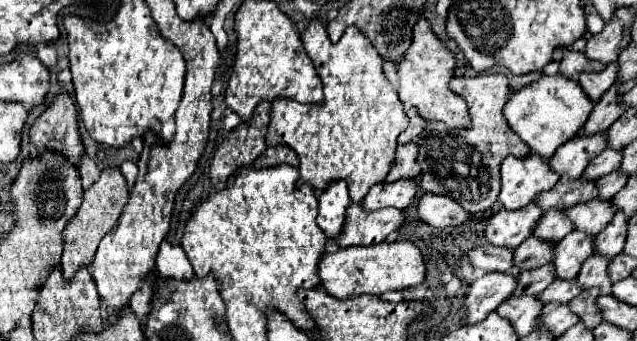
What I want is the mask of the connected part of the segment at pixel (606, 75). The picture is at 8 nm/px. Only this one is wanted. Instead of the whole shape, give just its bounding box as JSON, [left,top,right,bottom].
[577,63,617,101]

